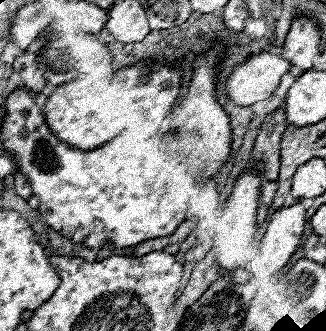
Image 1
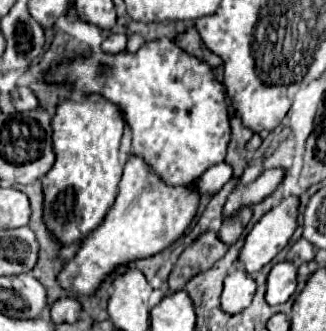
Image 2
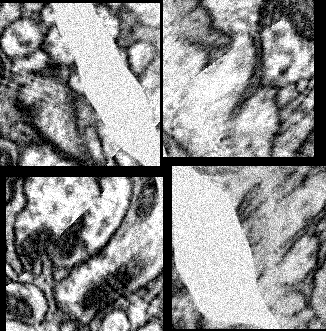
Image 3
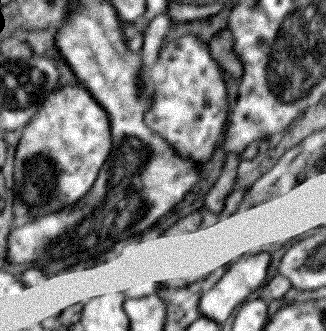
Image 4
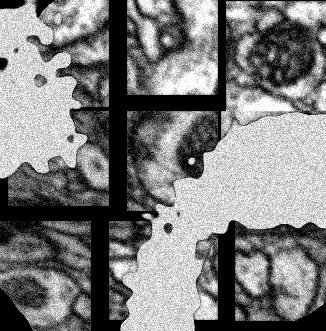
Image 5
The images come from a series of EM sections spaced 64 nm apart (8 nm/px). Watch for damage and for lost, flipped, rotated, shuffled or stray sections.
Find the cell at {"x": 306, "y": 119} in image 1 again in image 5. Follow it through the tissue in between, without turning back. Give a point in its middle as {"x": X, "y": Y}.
{"x": 251, "y": 270}

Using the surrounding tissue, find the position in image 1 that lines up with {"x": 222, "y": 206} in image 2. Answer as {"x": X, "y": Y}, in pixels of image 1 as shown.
{"x": 232, "y": 205}

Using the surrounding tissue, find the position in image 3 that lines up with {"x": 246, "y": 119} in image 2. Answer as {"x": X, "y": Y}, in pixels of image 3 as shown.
{"x": 280, "y": 70}

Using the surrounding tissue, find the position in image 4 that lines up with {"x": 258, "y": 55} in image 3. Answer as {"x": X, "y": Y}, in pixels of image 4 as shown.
{"x": 234, "y": 107}

